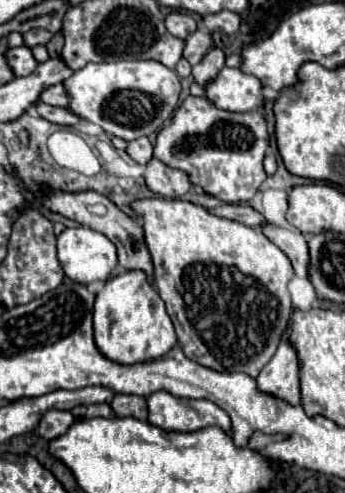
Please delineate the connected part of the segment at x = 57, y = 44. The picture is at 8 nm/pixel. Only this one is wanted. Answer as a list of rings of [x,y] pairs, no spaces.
[[[57,32],[57,34],[51,38],[51,42],[47,44],[49,56],[51,56],[51,58],[61,58],[61,50],[63,50],[63,44],[65,44],[65,40],[63,40],[63,32]]]

